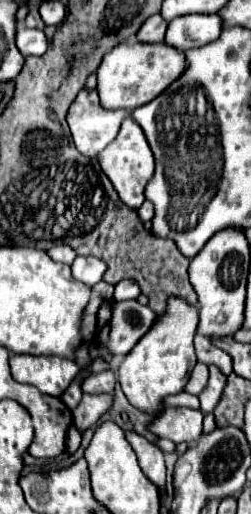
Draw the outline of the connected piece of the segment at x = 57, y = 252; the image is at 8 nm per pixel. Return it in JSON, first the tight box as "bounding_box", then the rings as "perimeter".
{"bounding_box":[48,245,76,263],"perimeter":[[[56,245],[52,249],[48,249],[48,255],[54,259],[54,261],[62,261],[62,263],[72,263],[74,257],[76,257],[76,251],[70,247],[70,245]]]}

